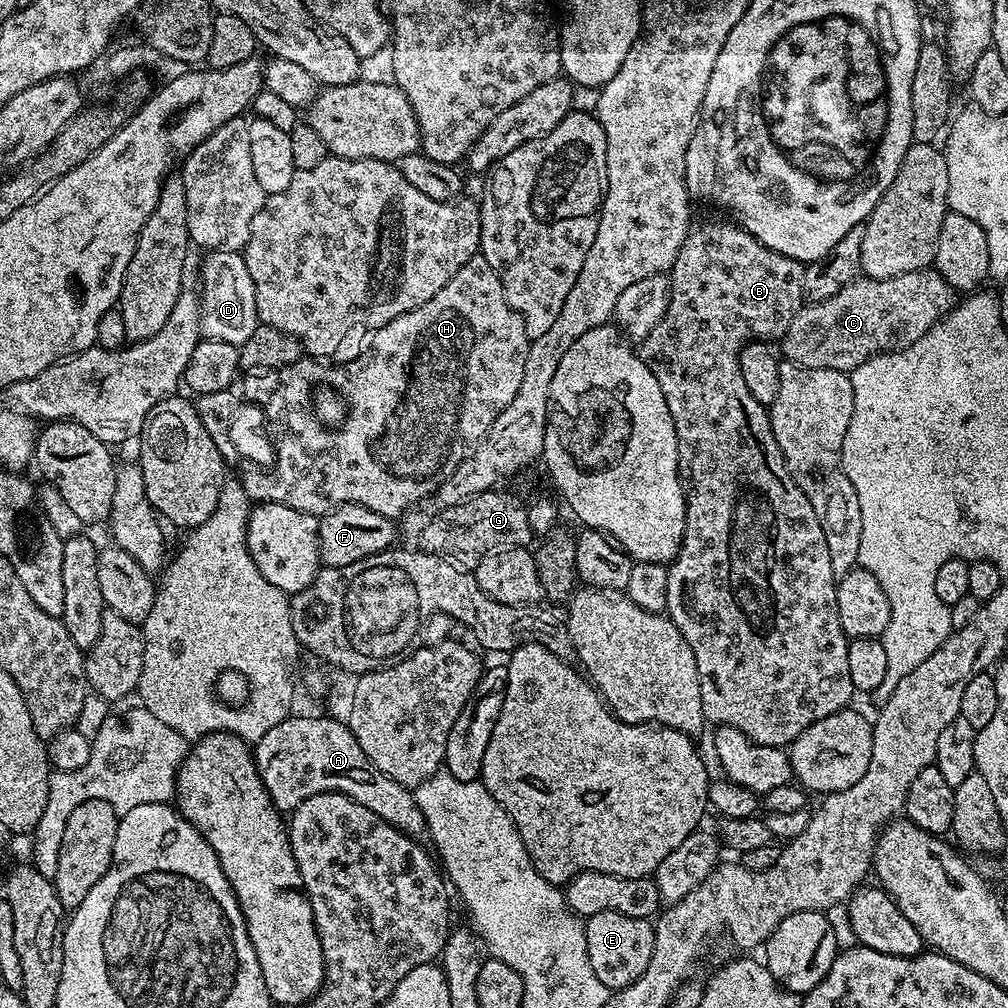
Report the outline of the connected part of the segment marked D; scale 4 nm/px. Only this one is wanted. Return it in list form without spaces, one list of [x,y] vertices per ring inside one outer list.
[[[212,250],[205,256],[208,257],[200,268],[198,283],[201,337],[242,345],[260,323],[254,298],[254,278],[250,278],[250,270],[246,270],[246,262],[240,252]]]

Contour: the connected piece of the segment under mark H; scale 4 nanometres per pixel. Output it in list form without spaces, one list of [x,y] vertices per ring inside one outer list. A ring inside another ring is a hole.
[[[479,254],[472,256],[430,302],[422,302],[414,310],[394,318],[389,324],[384,324],[371,333],[372,341],[368,344],[368,349],[361,356],[356,356],[345,368],[319,368],[319,363],[308,358],[301,358],[298,362],[287,364],[281,368],[254,368],[243,373],[244,376],[244,396],[243,399],[250,404],[256,404],[264,411],[264,422],[267,427],[267,434],[271,437],[272,448],[275,452],[275,463],[271,470],[265,471],[265,476],[243,477],[244,489],[249,501],[261,504],[281,504],[290,506],[294,510],[302,510],[306,514],[319,517],[321,514],[334,510],[343,504],[357,504],[366,506],[378,514],[389,518],[403,517],[404,513],[415,509],[416,505],[427,500],[433,492],[440,490],[440,485],[454,474],[456,467],[464,461],[464,457],[471,453],[472,449],[483,440],[484,435],[490,430],[490,426],[510,406],[518,392],[518,385],[522,382],[522,370],[526,370],[526,354],[530,337],[526,334],[526,326],[522,318],[506,302],[506,294],[502,290],[502,282],[498,274],[494,274],[494,266],[486,262],[486,258]],[[312,384],[329,384],[342,399],[348,403],[348,417],[344,420],[341,428],[336,428],[331,432],[324,428],[324,424],[312,413],[312,396],[308,391]]]

